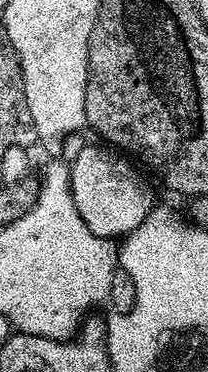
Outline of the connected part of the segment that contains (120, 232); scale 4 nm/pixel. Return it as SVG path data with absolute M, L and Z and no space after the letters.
M89 145L71 161L69 191L73 202L87 227L100 237L116 239L126 236L154 208L152 191L146 187L140 173L130 165L126 156L98 145Z

